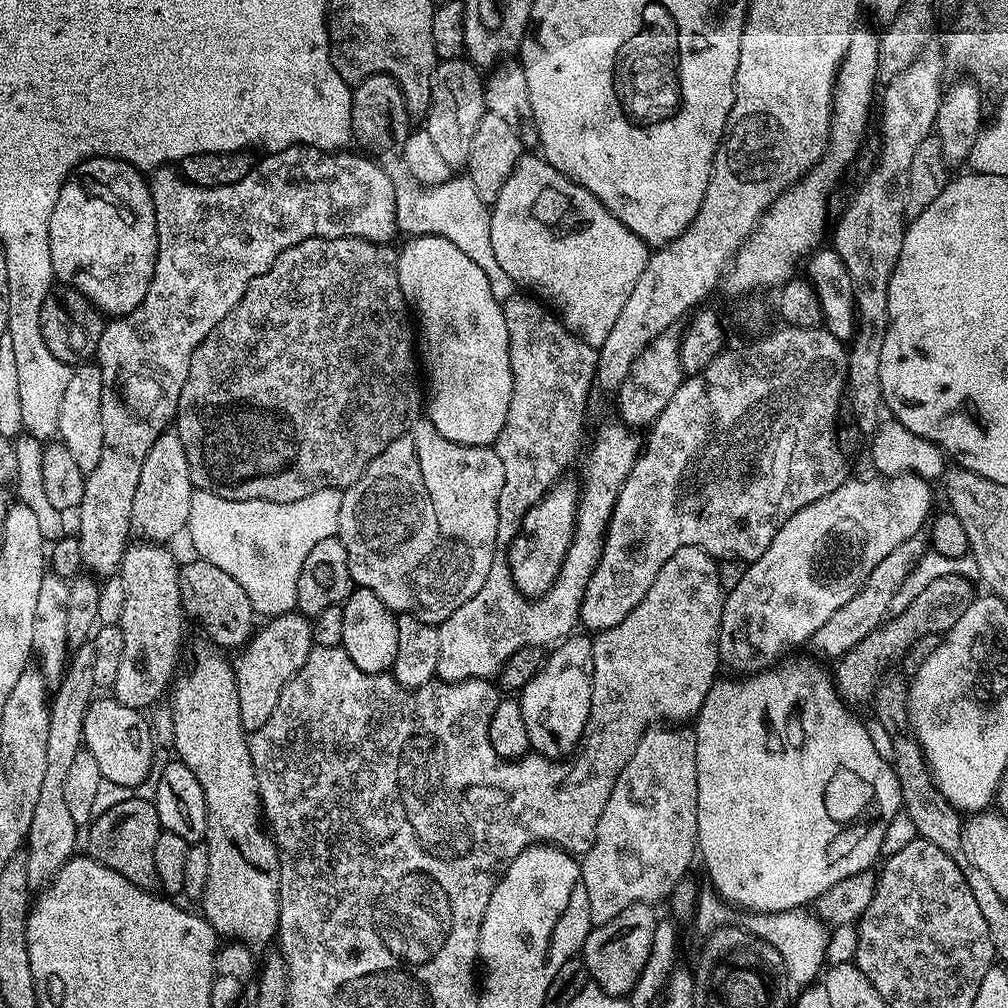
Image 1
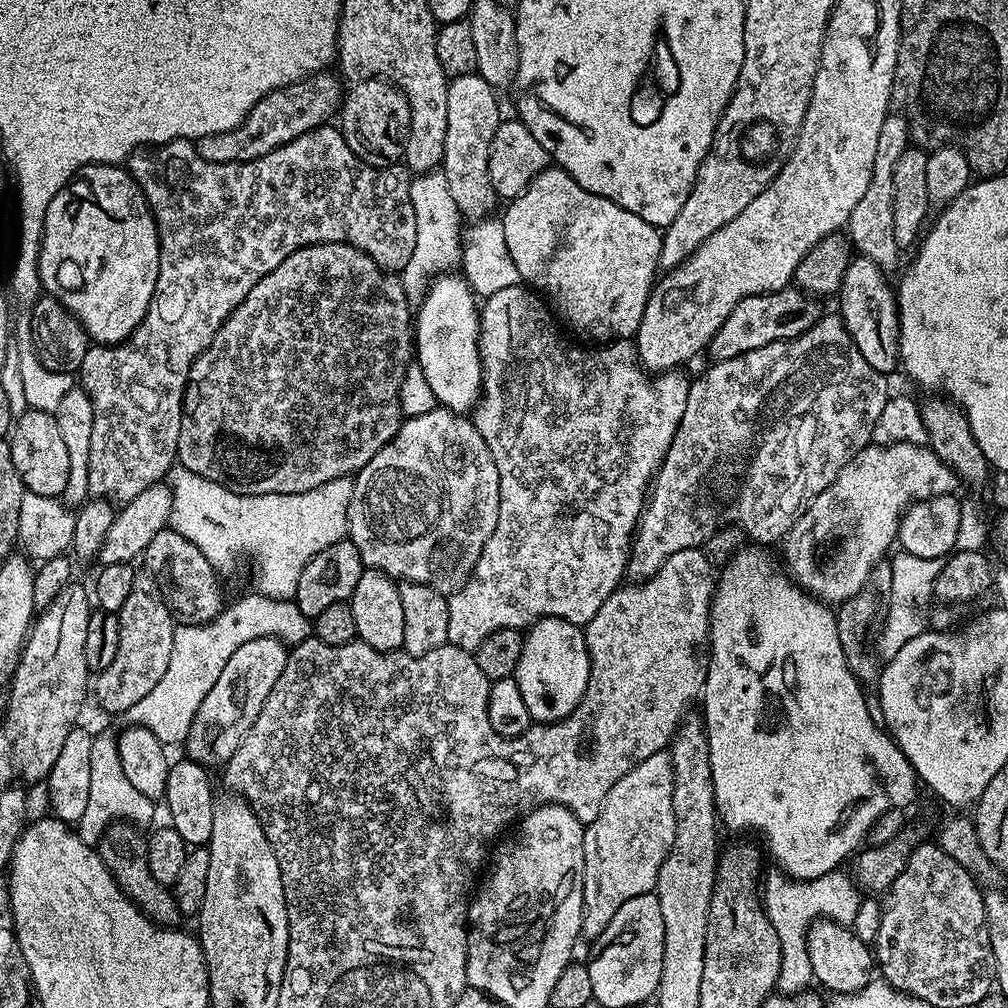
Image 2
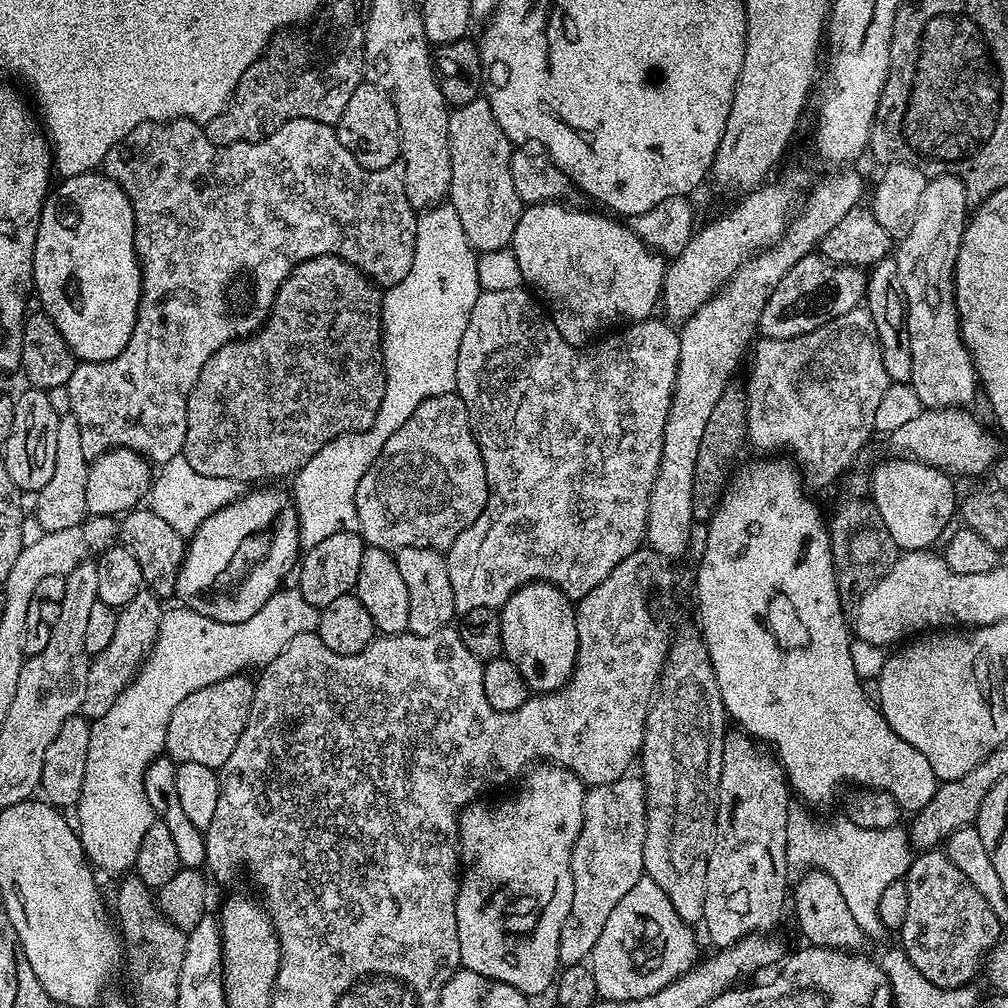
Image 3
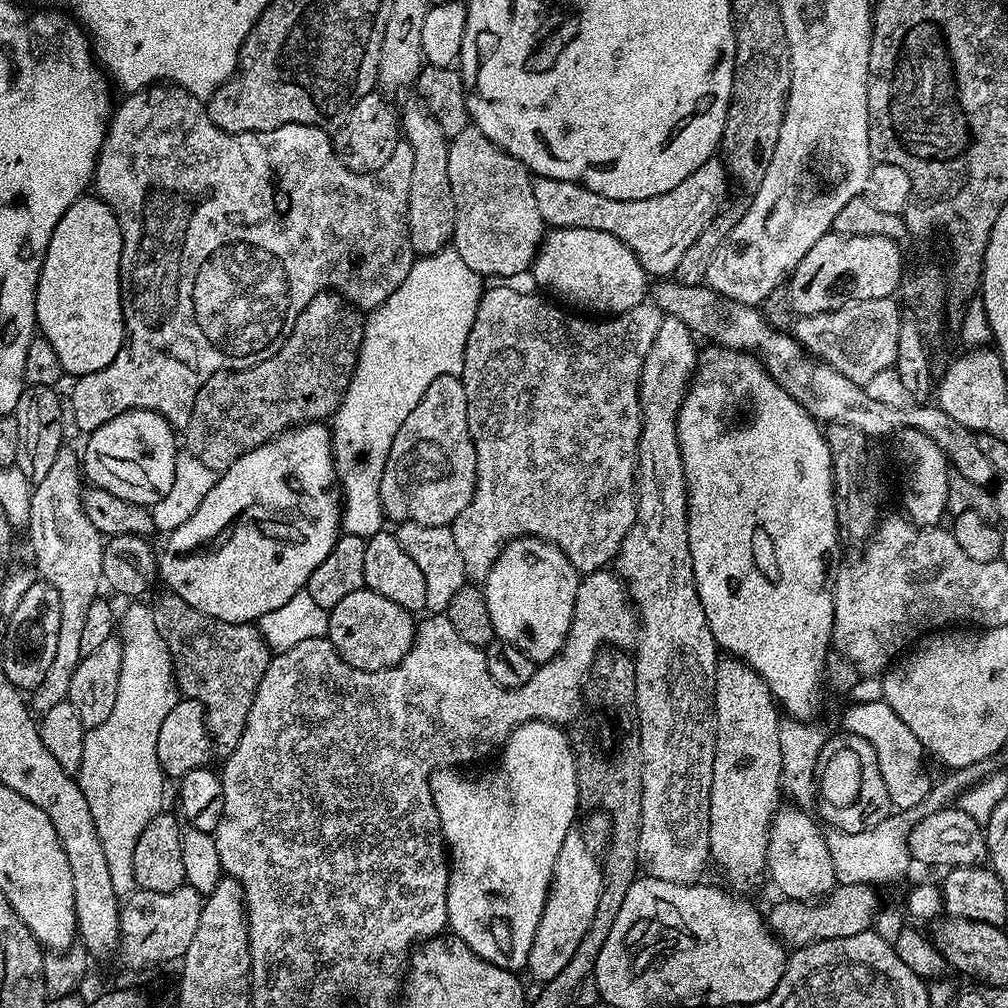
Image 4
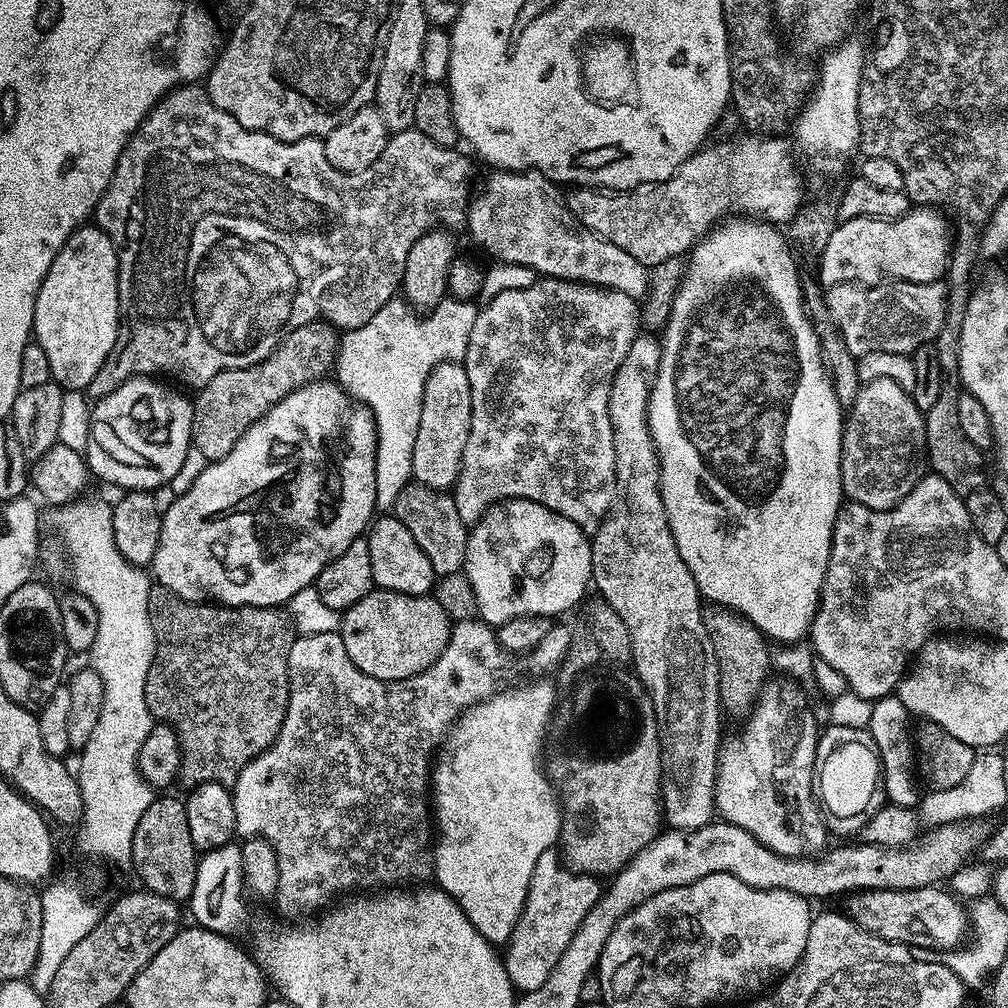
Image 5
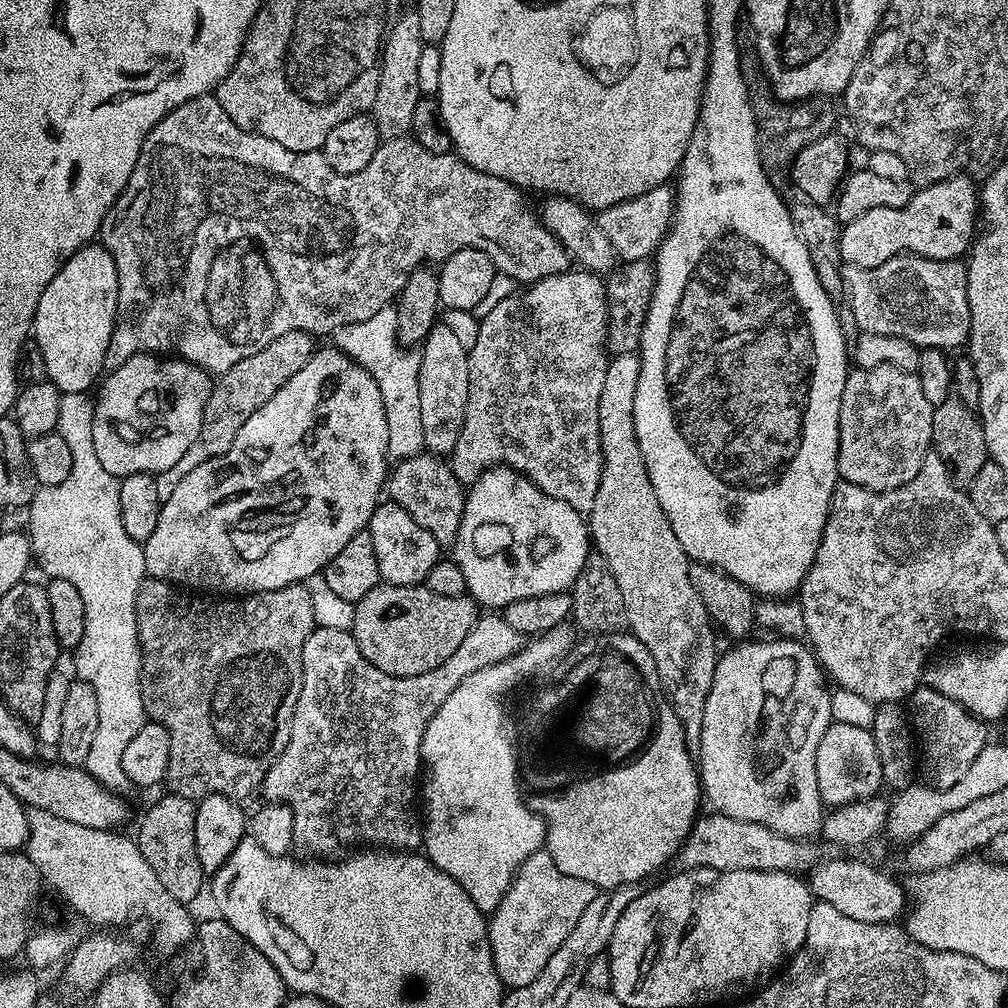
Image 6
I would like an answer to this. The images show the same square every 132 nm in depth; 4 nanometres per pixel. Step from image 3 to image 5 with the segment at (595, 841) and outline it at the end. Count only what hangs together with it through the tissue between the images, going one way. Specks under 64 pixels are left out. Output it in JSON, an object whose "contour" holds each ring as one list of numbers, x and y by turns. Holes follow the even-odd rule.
{"contour":[[555,847,538,857,534,874,530,878,530,890,526,894,524,909,514,926,514,934,502,952,506,974,517,993,538,990,538,986,550,978,550,970,554,970,554,966,558,966,558,958,566,954,570,938,578,934,582,918,590,914,590,906,598,902,601,891,602,884,597,877,566,866]]}

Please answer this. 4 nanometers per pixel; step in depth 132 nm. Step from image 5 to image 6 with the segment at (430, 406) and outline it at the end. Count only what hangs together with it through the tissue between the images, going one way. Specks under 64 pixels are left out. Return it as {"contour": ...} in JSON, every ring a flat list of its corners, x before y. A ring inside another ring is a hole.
{"contour":[[438,322,424,339,419,358,418,402,422,406,424,447,429,453,444,458,452,453,458,442,458,434,462,434,462,422,470,394,468,348,454,329,447,328,444,322]]}

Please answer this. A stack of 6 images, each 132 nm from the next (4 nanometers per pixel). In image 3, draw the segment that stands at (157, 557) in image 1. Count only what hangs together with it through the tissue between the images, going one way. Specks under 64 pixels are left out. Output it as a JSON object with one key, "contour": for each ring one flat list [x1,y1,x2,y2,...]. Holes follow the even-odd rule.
{"contour":[[142,590,130,602,116,613,116,625,114,635,106,645,102,654,91,657,88,673,86,674,86,694,82,694,82,706,80,712,89,721,97,720,104,716,110,706,122,694,122,690,128,688,128,684,136,677,140,665,144,663,144,657,152,649,152,643,156,641,156,635,160,632,162,621,160,621,161,597,151,591]]}

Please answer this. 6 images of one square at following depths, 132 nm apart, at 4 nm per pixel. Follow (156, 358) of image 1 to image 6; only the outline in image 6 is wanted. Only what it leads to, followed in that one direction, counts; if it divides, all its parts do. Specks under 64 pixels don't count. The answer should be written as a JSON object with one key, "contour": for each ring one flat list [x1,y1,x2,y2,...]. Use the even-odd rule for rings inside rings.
{"contour":[[215,95,199,96,190,102,182,102,162,122,158,122,146,134,146,142,142,142,142,150,138,154,138,162,134,166,134,174,130,174,130,182,122,190,122,194,114,202,114,206,106,214,98,233,104,249,114,258,114,266,118,270,118,302,116,303,116,325,110,338,110,346,106,346,105,369,111,370,122,366,126,358,138,352,153,354,175,354,181,360,197,364,209,374,219,374,230,370,234,362,242,362,242,358,250,358,250,354,258,354,262,346,270,346,274,338,286,334,290,330,306,332,319,338,335,333,337,328,362,322,366,318,374,318,378,310,389,307,399,296,402,286,417,268,427,265,428,260,443,262,456,251,463,248,480,250,490,258,497,273,516,280,517,285,527,286,536,281,553,276,559,272,569,271,570,257,568,251,554,238,535,211,524,205,525,193,515,184,502,178,494,178,494,174,486,174,482,170,474,170,466,161,452,152,446,154,430,154,408,136,398,136,394,140,384,140,380,148,370,158,369,164,358,170,358,174,343,176,333,170,324,161,323,151,291,152,286,146,278,146,270,138,262,138,253,132,242,130,222,110]]}

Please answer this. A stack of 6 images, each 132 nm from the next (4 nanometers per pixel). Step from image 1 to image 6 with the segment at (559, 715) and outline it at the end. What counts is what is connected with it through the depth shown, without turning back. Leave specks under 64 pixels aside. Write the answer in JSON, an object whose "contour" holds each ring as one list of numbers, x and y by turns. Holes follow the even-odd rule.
{"contour":[[490,468,467,489,464,513,458,526,454,559,466,578,467,595,488,610,503,610,518,598,568,592,590,551,590,528,585,517,566,502,550,498,529,476,512,468]]}

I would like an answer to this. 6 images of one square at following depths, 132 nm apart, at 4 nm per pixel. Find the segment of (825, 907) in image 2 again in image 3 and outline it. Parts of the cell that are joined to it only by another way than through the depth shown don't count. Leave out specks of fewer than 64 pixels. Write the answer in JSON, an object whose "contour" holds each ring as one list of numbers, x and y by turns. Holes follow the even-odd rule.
{"contour":[[796,806,788,809,788,863,793,869,811,866,813,869,830,874,854,914,854,922,864,931,865,937,885,935,884,924,878,918,878,901,886,886,896,880,904,880,908,868,914,859,912,843,908,841,907,831,903,827,886,830,866,830,854,826,846,818,832,820,823,824,812,816,807,816]]}

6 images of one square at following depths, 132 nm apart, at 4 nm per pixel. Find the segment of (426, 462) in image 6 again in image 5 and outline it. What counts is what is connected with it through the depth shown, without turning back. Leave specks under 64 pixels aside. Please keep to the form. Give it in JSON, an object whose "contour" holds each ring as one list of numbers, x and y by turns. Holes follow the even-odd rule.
{"contour":[[409,482,402,494,398,494,394,514,400,519,402,526,406,526,410,534,414,534,414,542,418,542,418,546,422,546,422,554,430,558,430,566,437,577,449,576,463,569,469,529,462,518,458,518,458,506,451,495]]}

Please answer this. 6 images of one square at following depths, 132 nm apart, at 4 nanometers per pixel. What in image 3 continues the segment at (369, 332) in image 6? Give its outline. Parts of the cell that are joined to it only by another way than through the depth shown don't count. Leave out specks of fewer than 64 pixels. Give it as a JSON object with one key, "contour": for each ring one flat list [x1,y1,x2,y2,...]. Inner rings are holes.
{"contour":[[441,202,419,213,414,262,410,262,406,278,391,285,380,301,380,349,384,355,386,378,386,394,382,398,382,406,378,406,378,414,365,432,347,432,326,442,326,446,322,446,322,450,318,450,318,454,314,454,314,458,310,458,310,462,306,462,295,473,296,485,290,491,290,496,294,501,296,515,300,517,300,543,305,549,318,546,318,542,330,538,330,534,357,531,358,482,362,474,370,470,390,434,394,434,394,430,398,430,398,426,402,426,406,418,410,418,410,414,414,414,414,410,426,402,426,398,440,392,456,392,458,346,462,342,462,334,466,334,466,322,470,322,470,310,474,310,474,302,478,302,482,291,478,282,477,259,477,253,466,238,466,230,462,230,462,222,458,222,458,214,451,202]]}

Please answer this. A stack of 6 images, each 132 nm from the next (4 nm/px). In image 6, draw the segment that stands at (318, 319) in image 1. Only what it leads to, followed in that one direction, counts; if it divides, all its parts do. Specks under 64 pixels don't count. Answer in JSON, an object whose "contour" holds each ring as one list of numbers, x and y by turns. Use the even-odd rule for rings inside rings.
{"contour":[[290,330,280,337,274,338,270,346,262,346,258,354,250,354,250,358,242,358,242,362,234,362,230,370,219,373,215,377,212,393,206,402,206,410,202,414,202,430,199,443,206,446,206,454,210,456,224,456,230,446,234,446,234,438,238,438,238,430,250,419,250,414,262,410,302,366,314,351,313,337,306,332]]}

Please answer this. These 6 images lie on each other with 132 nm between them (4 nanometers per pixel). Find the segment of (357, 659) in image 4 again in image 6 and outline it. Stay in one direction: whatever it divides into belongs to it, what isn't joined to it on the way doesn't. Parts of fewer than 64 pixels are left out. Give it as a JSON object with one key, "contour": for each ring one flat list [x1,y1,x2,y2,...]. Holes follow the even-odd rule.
{"contour":[[381,582,366,594,366,598,355,601,350,631,366,662,391,676,417,676,442,666,442,662,458,650,462,638,470,634,477,619,478,605,467,594,446,598,423,586,394,586]]}

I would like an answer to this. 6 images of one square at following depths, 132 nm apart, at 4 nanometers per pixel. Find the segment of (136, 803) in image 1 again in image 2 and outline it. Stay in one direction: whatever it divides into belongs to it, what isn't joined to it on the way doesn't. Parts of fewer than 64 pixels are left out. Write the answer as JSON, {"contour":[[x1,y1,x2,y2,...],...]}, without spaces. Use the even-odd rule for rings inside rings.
{"contour":[[127,822,111,824,100,836,98,851,106,870,118,882,120,889,128,895,138,906,143,916,148,916,156,924,176,926,181,923,182,913,178,902,172,896,169,885,158,882,150,871,150,858,148,857,148,836,137,825]]}

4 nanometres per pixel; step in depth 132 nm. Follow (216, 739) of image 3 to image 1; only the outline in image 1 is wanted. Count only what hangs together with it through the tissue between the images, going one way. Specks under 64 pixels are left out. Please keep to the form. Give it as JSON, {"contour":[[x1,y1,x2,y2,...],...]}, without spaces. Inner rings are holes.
{"contour":[[299,610,281,616,271,617,264,629,257,631,239,653,240,661,235,661,238,682,238,706,244,723,244,731,251,734,258,731,274,714,278,698,288,684,288,679,306,662,314,647,312,643,312,620]]}

